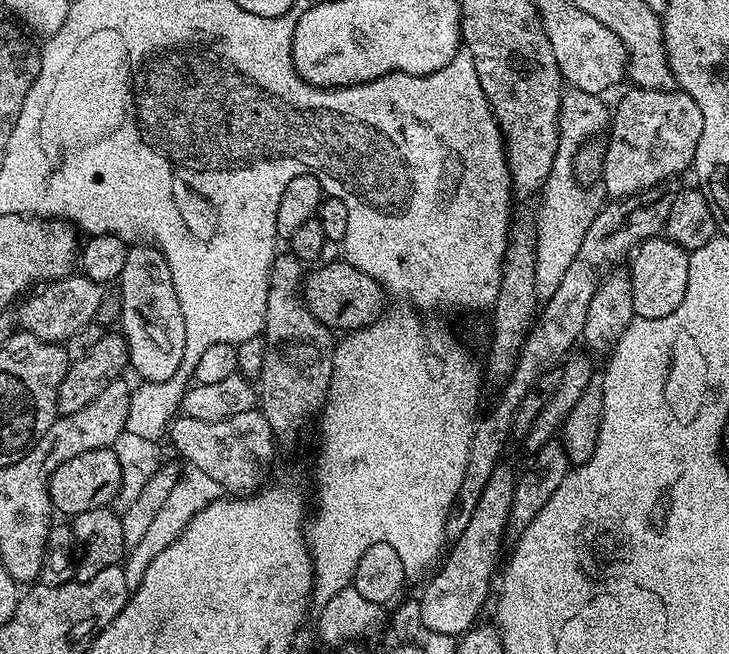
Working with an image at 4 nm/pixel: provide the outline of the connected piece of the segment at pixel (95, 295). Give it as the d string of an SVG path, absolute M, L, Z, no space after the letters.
M69 274L61 280L53 280L39 290L33 291L19 305L20 310L17 313L15 311L14 320L19 331L34 334L34 338L44 340L47 344L60 344L78 334L82 326L95 321L98 306L102 306L102 298L105 295L105 285L94 282L83 274Z

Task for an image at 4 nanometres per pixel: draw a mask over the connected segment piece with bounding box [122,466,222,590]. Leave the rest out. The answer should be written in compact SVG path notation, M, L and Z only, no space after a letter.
M191 466L185 467L174 485L174 490L167 495L166 502L162 505L162 510L158 511L154 522L148 527L147 533L143 535L143 539L139 541L138 546L134 546L127 553L126 559L123 561L122 567L126 574L126 586L128 589L137 588L146 574L146 566L150 566L150 562L154 562L154 558L158 558L158 554L162 554L162 550L166 550L166 546L170 546L170 542L178 539L182 532L186 530L188 523L210 501L219 500L221 496L222 489L220 485L214 482L214 478L210 478L210 474Z

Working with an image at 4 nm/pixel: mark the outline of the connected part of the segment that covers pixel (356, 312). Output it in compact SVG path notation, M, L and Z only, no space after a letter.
M340 258L333 264L323 264L313 267L305 275L302 285L304 303L312 311L314 318L318 318L318 322L337 333L347 334L356 332L359 328L367 328L369 324L385 315L384 287L374 278L370 278L370 274L362 274L362 270Z

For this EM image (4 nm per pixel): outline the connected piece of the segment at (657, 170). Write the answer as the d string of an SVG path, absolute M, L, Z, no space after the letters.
M635 86L629 87L629 89L629 92L626 93L625 96L617 102L616 108L614 104L614 111L610 116L610 133L612 132L612 137L609 138L608 144L606 143L606 147L604 148L604 159L602 161L602 181L604 180L604 188L609 192L610 195L612 195L609 196L612 198L631 198L641 192L647 192L650 188L655 188L657 186L663 185L663 180L668 180L671 178L671 176L676 176L679 174L679 172L686 171L687 168L689 171L689 169L693 167L694 161L696 159L696 151L698 150L698 138L702 138L702 110L698 110L698 102L694 102L694 98L690 98L687 94L679 90L650 90L649 88L637 88Z

